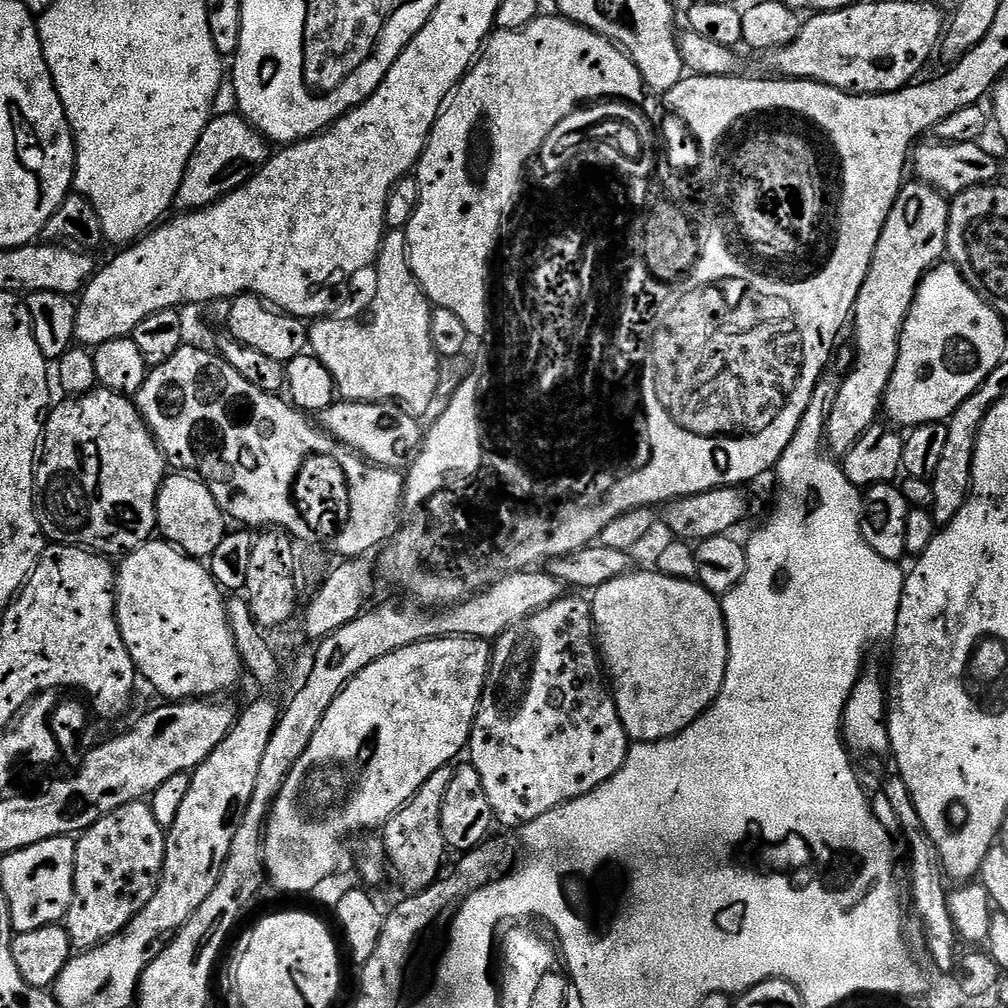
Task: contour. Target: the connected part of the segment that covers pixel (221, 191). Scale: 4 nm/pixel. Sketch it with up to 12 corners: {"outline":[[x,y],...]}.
{"outline":[[213,115],[175,207],[209,208],[268,163],[243,116]]}

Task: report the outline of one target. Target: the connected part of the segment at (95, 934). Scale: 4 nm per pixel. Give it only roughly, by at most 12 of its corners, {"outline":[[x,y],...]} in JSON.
{"outline":[[151,803],[76,840],[73,949],[117,936],[154,898],[165,825]]}

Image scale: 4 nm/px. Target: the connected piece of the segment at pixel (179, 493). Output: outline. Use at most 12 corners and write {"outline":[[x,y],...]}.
{"outline":[[168,474],[158,532],[185,556],[210,558],[226,534],[211,487]]}

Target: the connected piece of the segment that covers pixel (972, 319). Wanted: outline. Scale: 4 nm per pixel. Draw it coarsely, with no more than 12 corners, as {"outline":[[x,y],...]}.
{"outline":[[950,262],[906,314],[882,412],[939,424],[1005,359],[999,314]]}

